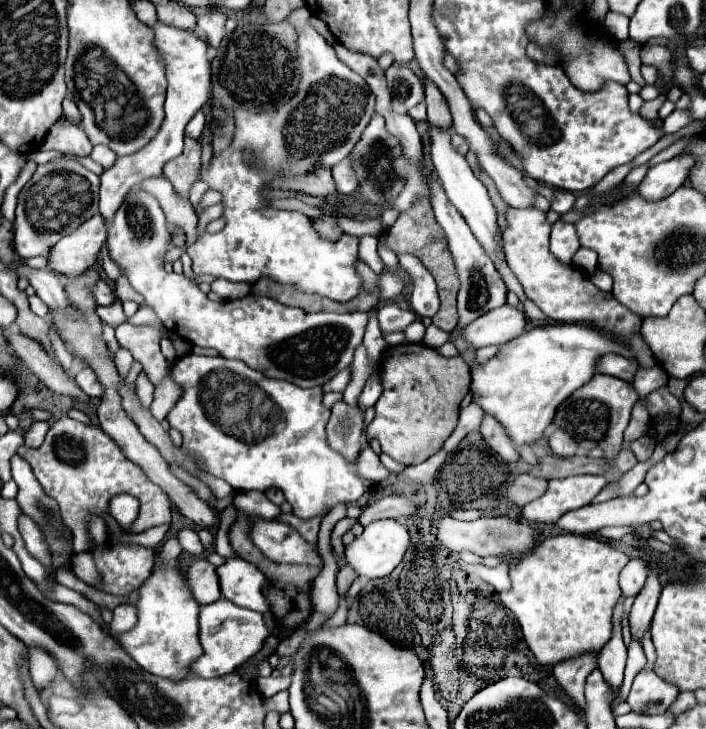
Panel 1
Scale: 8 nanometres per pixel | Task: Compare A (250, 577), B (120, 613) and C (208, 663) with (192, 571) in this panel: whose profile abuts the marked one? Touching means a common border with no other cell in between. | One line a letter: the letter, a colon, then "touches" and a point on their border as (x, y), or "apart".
A: touches (218, 581)
B: apart
C: touches (212, 602)

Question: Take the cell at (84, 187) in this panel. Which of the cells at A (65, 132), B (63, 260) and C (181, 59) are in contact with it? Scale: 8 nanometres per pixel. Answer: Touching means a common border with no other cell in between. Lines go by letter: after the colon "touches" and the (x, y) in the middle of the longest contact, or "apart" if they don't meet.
A: touches (70, 152)
B: touches (69, 233)
C: touches (98, 193)

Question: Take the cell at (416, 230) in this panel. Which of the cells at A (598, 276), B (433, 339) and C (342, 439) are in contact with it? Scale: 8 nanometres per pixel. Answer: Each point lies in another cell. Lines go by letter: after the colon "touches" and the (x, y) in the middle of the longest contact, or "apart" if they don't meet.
A: apart
B: touches (440, 328)
C: apart

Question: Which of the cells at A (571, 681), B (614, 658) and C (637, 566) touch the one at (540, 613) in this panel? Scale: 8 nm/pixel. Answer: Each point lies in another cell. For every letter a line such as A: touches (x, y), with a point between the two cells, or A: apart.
A: touches (575, 655)
B: touches (613, 625)
C: touches (619, 575)

